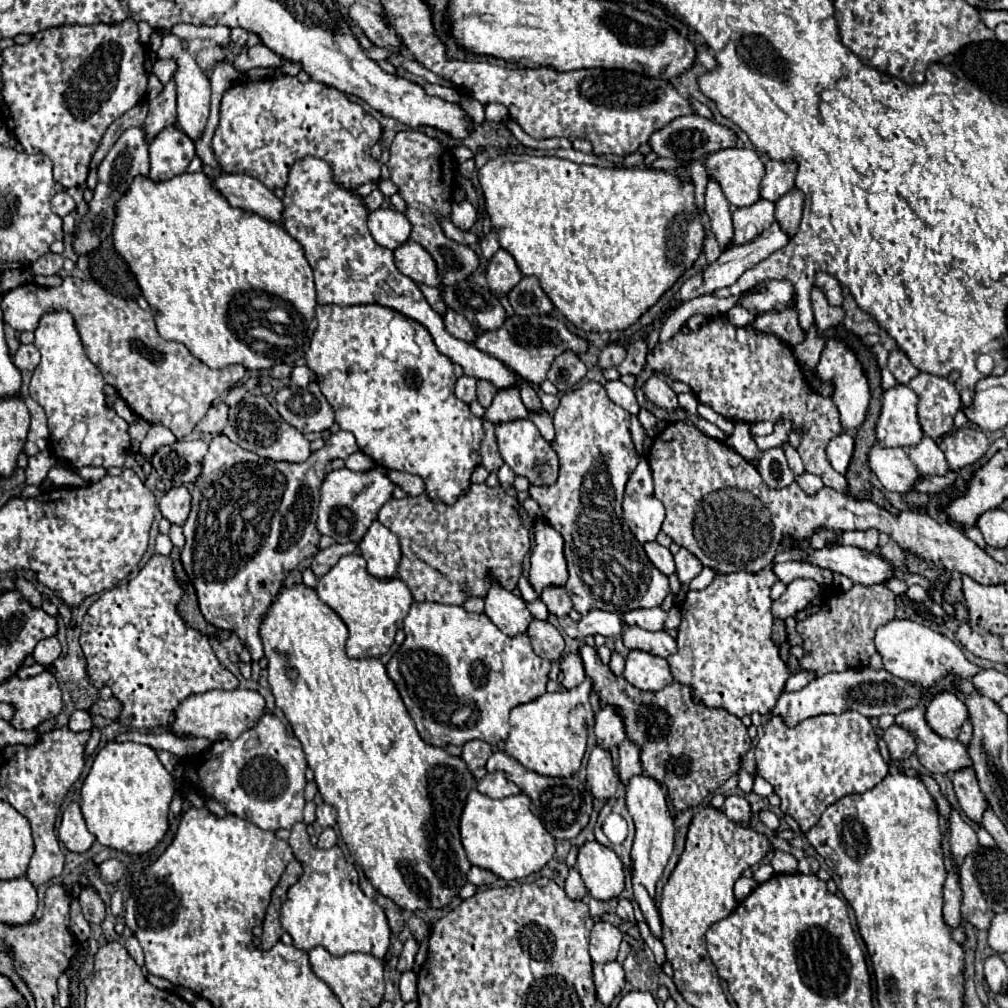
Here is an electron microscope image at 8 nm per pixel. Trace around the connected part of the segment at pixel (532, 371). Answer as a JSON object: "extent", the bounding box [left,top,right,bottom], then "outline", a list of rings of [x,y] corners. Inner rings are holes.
{"extent":[473,316,587,386],"outline":[[[511,316],[505,320],[505,324],[499,330],[479,334],[477,340],[473,342],[473,346],[479,348],[481,352],[501,360],[507,368],[511,368],[523,380],[537,384],[537,386],[545,380],[549,366],[561,352],[565,352],[565,350],[573,350],[577,354],[587,352],[587,342],[583,338],[571,334],[565,328],[565,324],[553,316],[529,316],[529,318]]]}

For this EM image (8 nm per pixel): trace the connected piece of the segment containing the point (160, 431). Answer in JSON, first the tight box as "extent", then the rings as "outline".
{"extent":[141,424,177,456],"outline":[[[153,424],[145,436],[145,440],[141,442],[141,456],[151,456],[157,448],[165,446],[165,444],[173,444],[177,438],[169,432],[169,428],[161,426],[161,424]]]}

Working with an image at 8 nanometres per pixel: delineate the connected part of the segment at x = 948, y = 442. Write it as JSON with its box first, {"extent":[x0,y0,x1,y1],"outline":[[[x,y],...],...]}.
{"extent":[939,426,989,470],"outline":[[[963,426],[939,440],[939,448],[945,452],[949,468],[961,470],[965,466],[975,464],[981,456],[985,456],[989,448],[989,440],[983,430],[975,426]]]}

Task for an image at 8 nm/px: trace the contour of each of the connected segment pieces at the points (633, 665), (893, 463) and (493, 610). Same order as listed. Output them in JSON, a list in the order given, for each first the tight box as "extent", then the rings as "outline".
[{"extent":[623,650,673,692],"outline":[[[629,650],[625,658],[623,676],[635,688],[645,692],[659,692],[673,682],[667,660],[641,650]]]},{"extent":[869,444,921,494],"outline":[[[875,444],[869,454],[869,466],[877,474],[883,488],[897,494],[911,492],[921,478],[905,448],[883,448]]]},{"extent":[483,584,531,636],"outline":[[[493,584],[493,588],[489,588],[483,600],[485,600],[483,612],[489,616],[489,620],[493,620],[493,624],[501,632],[509,636],[527,632],[527,626],[531,622],[531,612],[527,610],[523,598],[501,588],[499,584]]]}]

